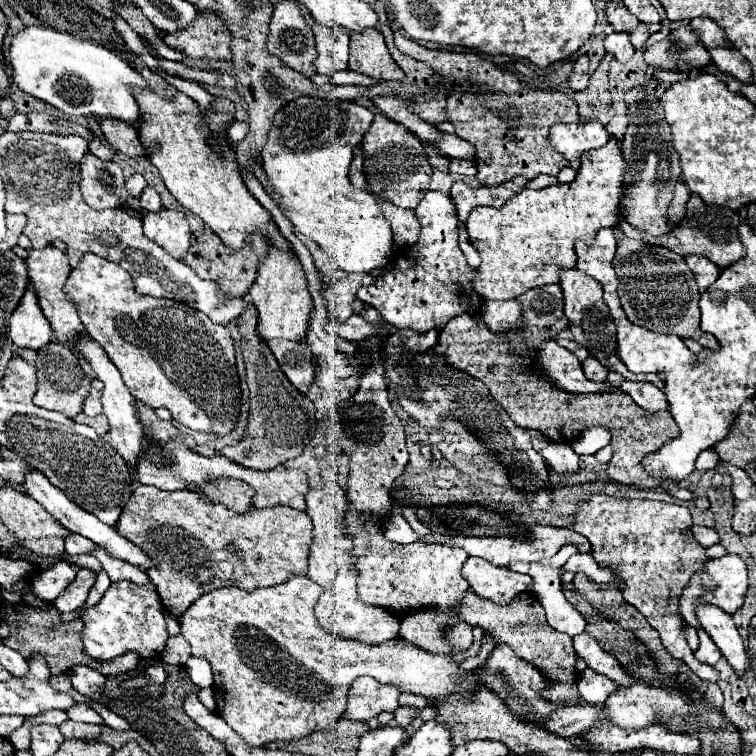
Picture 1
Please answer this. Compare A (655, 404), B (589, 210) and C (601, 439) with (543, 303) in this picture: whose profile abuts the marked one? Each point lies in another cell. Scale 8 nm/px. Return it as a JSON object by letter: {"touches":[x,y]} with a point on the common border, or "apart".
{"A":{"touches":[640,405]},"B":{"touches":[536,287]},"C":{"touches":[592,427]}}

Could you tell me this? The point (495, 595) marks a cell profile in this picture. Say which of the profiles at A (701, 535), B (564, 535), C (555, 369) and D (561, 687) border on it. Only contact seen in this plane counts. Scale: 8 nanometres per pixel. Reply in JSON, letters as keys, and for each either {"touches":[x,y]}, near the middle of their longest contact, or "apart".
{"A":"apart","B":{"touches":[489,562]},"C":"apart","D":{"touches":[497,602]}}

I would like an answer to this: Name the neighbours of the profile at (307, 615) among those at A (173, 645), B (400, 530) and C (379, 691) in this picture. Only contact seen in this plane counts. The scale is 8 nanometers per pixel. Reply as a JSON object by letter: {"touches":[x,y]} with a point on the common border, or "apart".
{"A":{"touches":[187,642]},"B":"apart","C":{"touches":[345,695]}}

